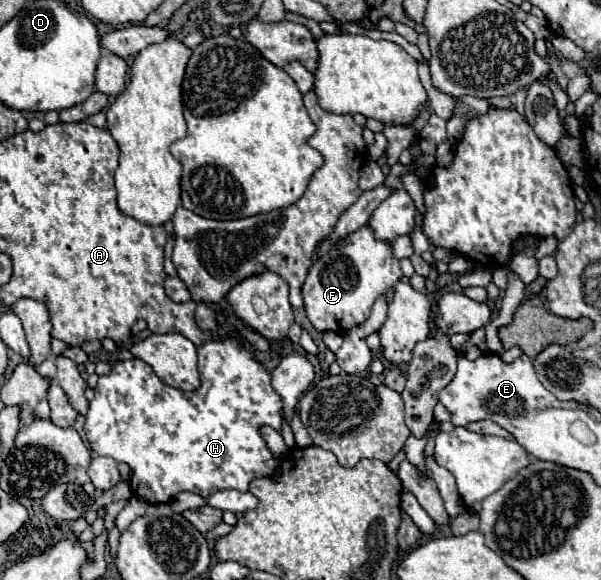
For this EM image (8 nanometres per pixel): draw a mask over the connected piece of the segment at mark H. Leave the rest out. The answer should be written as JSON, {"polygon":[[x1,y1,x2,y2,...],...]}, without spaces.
{"polygon":[[227,334,223,338,213,338,213,340,207,340,203,342,199,348,197,348,197,354,199,354,199,374,201,374,201,386,193,392,183,392,183,390,175,390,167,384,163,384,155,372,143,362,143,360,137,360,137,358,131,358,131,360,125,360,125,362,119,362,111,368,109,374,103,374,99,376,99,382,95,386,95,398,89,402,89,412,87,412,87,420,85,420,85,436,93,448,93,452,97,456,111,456,117,464,125,462,129,468,131,468,131,490,135,496,139,496,141,500,145,500,147,504,167,504,171,502,179,492,193,492,193,494,199,494,199,496,209,496,211,492,217,492,217,490,227,490,227,488,233,488,233,490,239,490,239,492,247,492,249,490,249,482,255,480,255,478,271,478,277,474,279,470,279,458,277,456,271,456,271,450,267,448,267,442,263,440,259,428,261,426,271,426,275,428,277,432,281,432,283,428,283,398,275,392,275,388,271,386,271,372,253,356,253,352,243,344,239,342,235,336]]}

